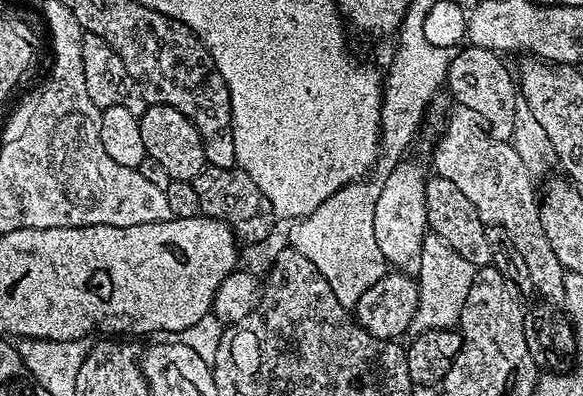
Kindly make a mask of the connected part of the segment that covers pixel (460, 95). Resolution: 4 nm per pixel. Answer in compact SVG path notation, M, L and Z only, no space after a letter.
M466 45L466 50L458 49L454 53L453 58L449 61L449 73L447 75L447 90L453 93L453 102L463 108L471 108L471 112L475 112L477 117L481 119L482 126L489 131L489 134L495 140L500 142L510 141L515 132L515 112L519 105L519 86L515 81L515 74L505 67L506 60L496 50L488 50L487 48Z

